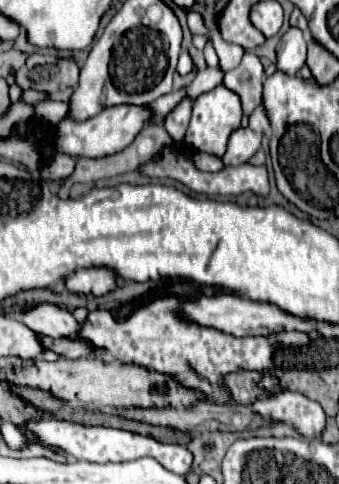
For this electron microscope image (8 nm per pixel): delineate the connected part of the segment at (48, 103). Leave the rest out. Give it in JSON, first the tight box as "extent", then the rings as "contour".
{"extent":[36,100,70,124],"contour":[[[44,100],[36,106],[36,118],[48,124],[58,124],[62,118],[68,118],[70,104],[68,102],[54,102],[54,100]]]}

